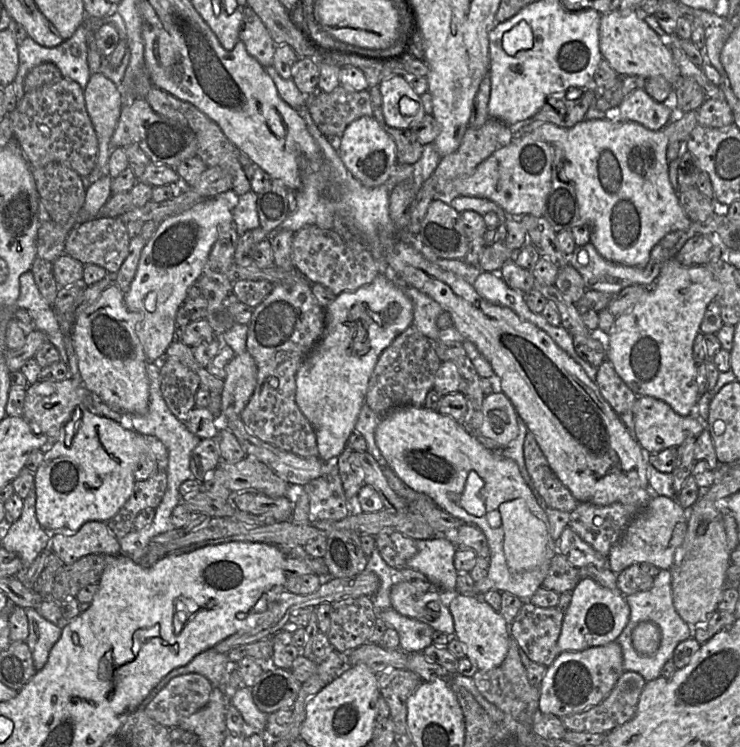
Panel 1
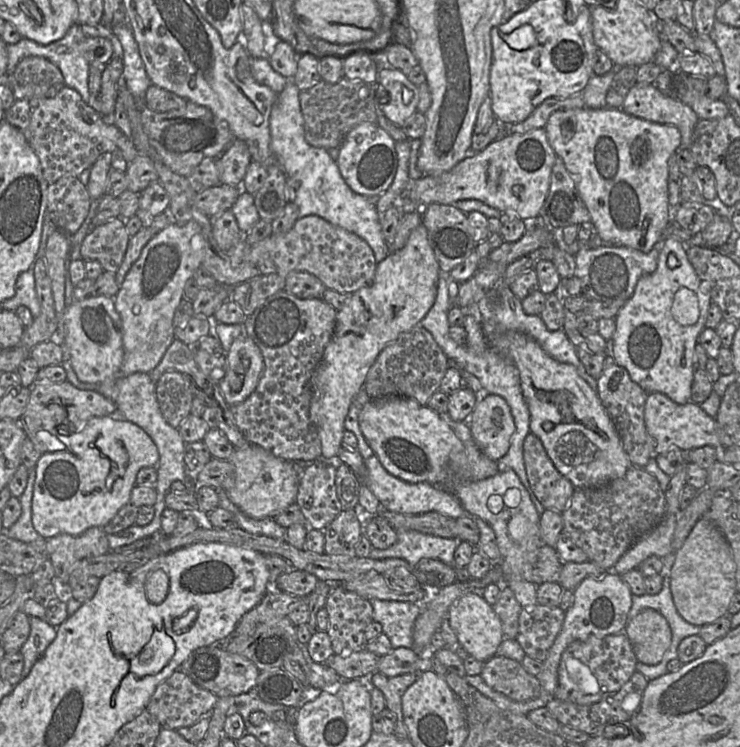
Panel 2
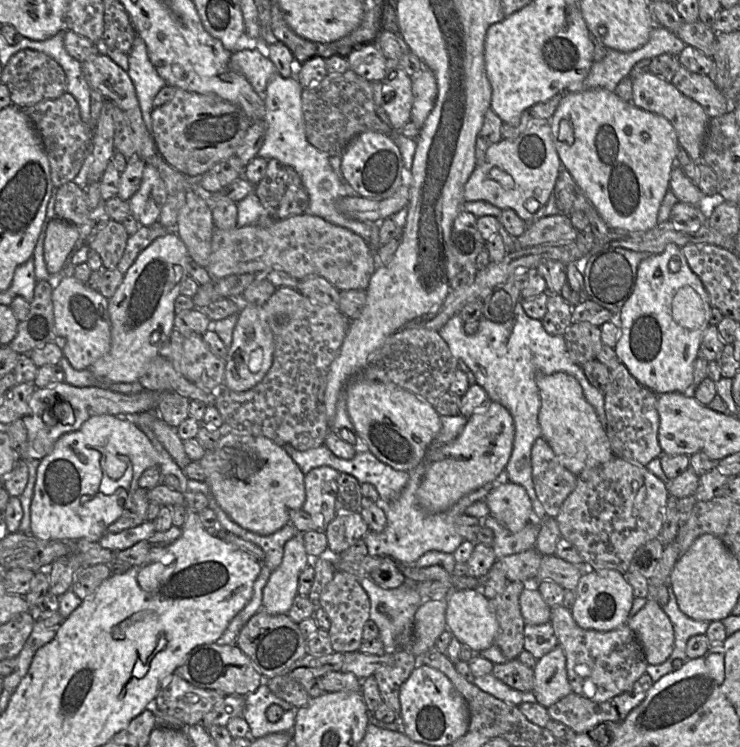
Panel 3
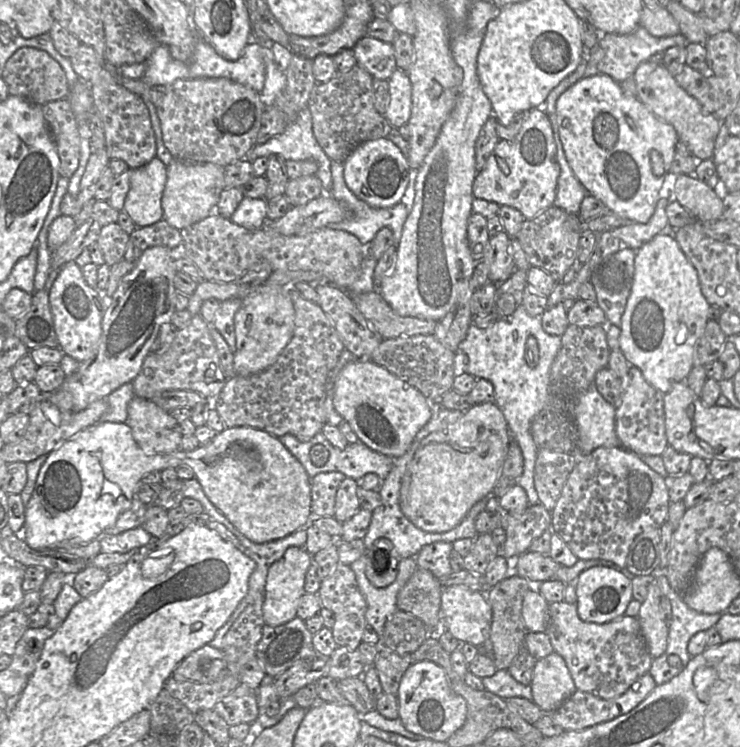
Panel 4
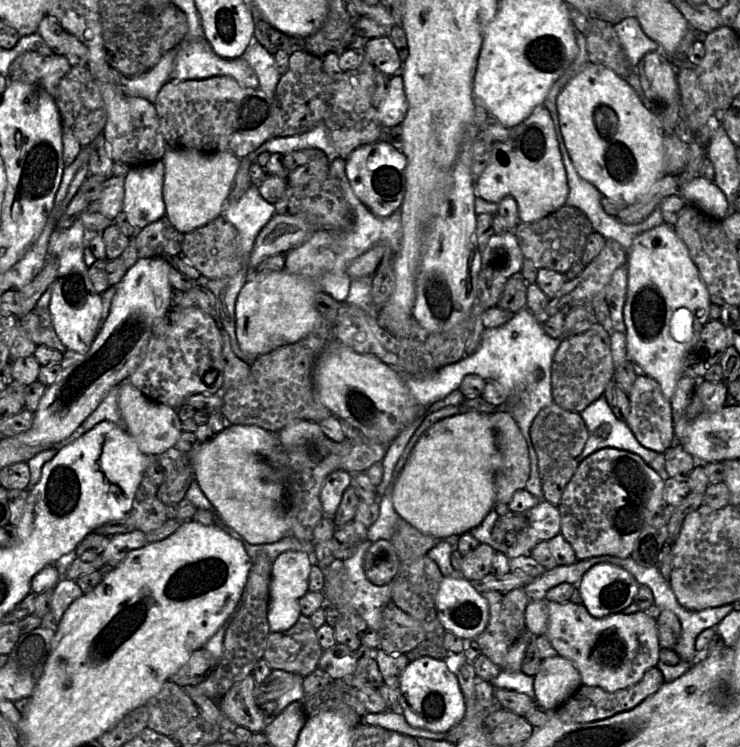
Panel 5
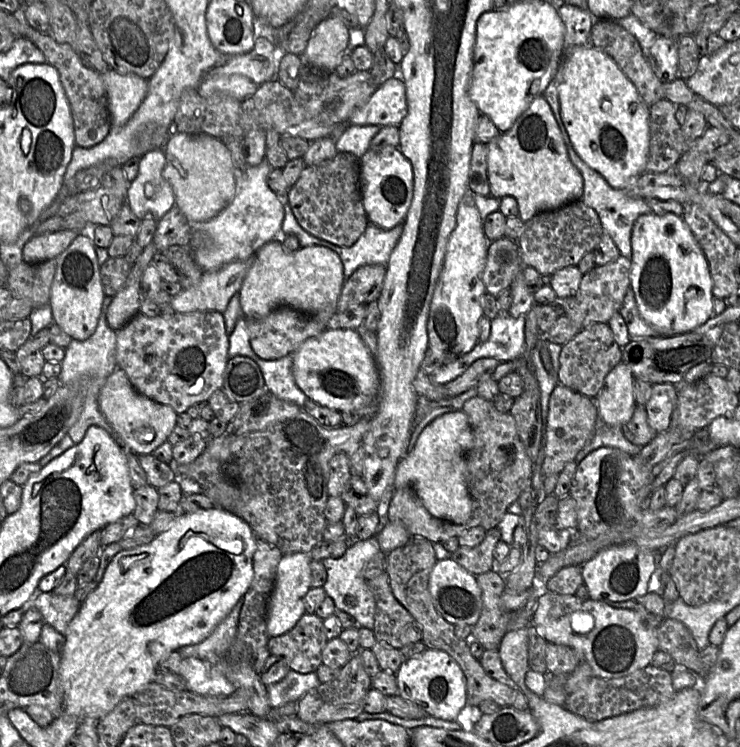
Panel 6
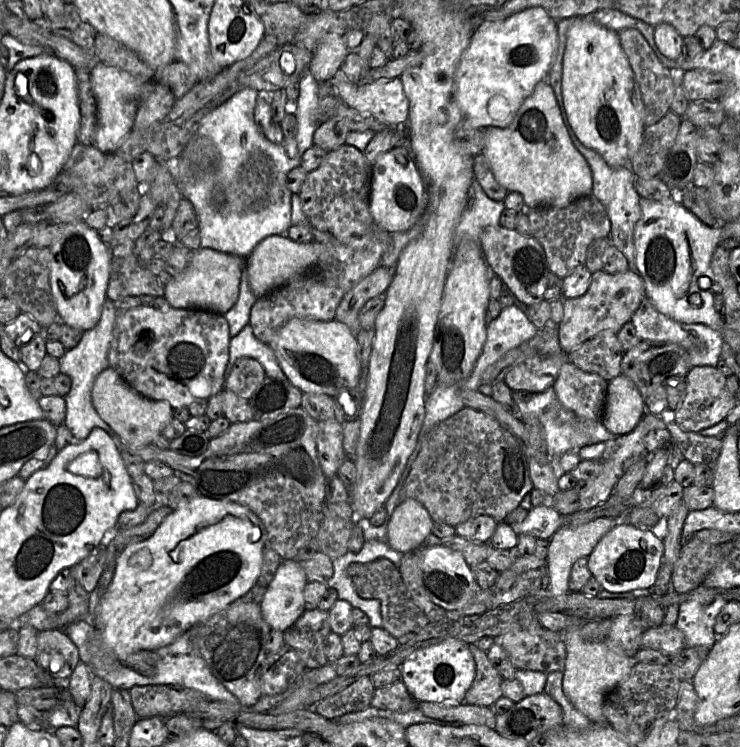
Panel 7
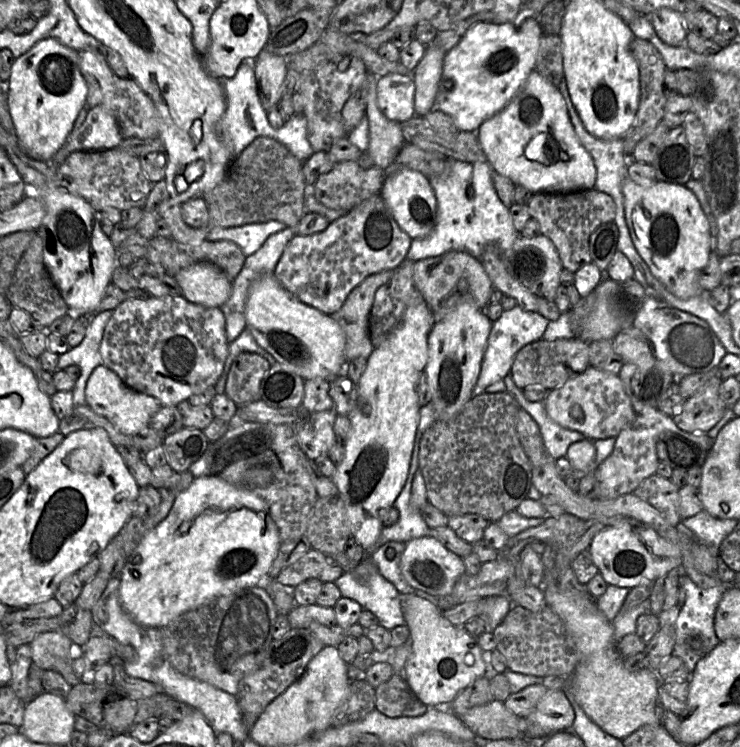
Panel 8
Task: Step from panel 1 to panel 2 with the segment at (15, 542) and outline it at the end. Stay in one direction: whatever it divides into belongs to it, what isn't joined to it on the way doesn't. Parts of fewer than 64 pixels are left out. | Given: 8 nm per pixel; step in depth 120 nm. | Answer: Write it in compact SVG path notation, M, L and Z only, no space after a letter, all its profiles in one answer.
M36 467L30 468L26 489L19 497L22 513L9 529L3 530L7 536L25 543L46 542L46 539L35 530L32 523L32 501L35 478Z

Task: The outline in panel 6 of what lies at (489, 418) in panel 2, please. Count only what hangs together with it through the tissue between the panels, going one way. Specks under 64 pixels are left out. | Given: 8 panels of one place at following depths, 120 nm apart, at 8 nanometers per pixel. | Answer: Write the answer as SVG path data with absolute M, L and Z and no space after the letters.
M458 410L437 417L419 435L411 454L399 461L392 487L411 486L431 515L456 524L467 522L473 512L473 500L467 486L466 456L473 447L470 419Z

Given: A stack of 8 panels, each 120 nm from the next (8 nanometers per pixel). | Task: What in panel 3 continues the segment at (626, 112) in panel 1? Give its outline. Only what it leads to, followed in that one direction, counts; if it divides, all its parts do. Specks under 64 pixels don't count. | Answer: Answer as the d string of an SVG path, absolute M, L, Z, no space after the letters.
M649 71L633 79L632 93L632 104L666 118L677 133L679 145L686 150L691 160L701 161L704 138L710 120L701 105L683 95L671 81L665 81Z

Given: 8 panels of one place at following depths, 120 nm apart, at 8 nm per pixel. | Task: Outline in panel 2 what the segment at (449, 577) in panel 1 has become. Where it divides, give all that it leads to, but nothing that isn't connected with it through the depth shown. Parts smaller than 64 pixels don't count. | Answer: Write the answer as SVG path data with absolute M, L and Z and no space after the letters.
M396 529L397 541L387 549L372 548L371 559L401 558L411 566L416 566L421 559L438 559L457 568L454 553L458 546L457 538L443 538L415 530Z

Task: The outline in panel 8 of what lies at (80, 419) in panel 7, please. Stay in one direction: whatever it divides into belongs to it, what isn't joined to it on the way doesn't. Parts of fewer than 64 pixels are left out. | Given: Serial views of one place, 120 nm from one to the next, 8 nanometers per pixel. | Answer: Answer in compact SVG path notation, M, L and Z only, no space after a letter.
M102 311L90 316L90 323L83 341L79 346L59 355L57 368L64 370L70 365L79 366L81 373L72 390L74 406L86 405L85 389L92 371L102 365L100 344L104 330L113 311Z

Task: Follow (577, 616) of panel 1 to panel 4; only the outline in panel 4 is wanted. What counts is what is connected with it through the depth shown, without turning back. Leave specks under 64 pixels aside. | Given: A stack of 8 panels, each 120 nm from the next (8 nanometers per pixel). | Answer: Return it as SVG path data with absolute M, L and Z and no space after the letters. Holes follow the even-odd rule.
M593 566L581 572L574 582L577 594L577 613L584 622L605 624L625 615L633 599L633 586L621 572L605 566ZM556 652L536 661L530 687L532 701L545 714L556 710L576 691L564 659Z

